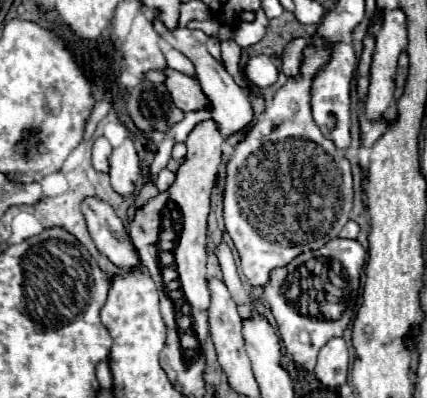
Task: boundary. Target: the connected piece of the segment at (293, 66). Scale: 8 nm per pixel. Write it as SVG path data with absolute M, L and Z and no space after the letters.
M307 36L293 38L291 42L285 44L283 52L279 54L279 58L281 58L281 72L287 78L299 76L299 60L303 60L303 44L307 44Z

